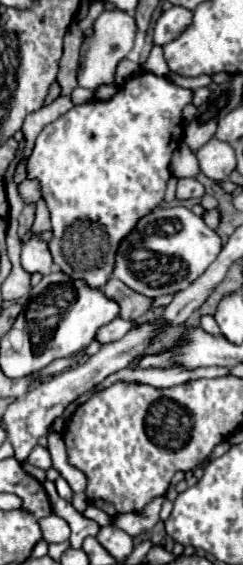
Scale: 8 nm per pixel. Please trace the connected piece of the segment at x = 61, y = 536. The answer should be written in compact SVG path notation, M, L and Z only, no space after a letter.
M48 515L48 517L42 517L38 521L40 529L42 529L42 539L48 541L48 543L62 543L62 541L68 541L68 523L58 517L58 515Z

